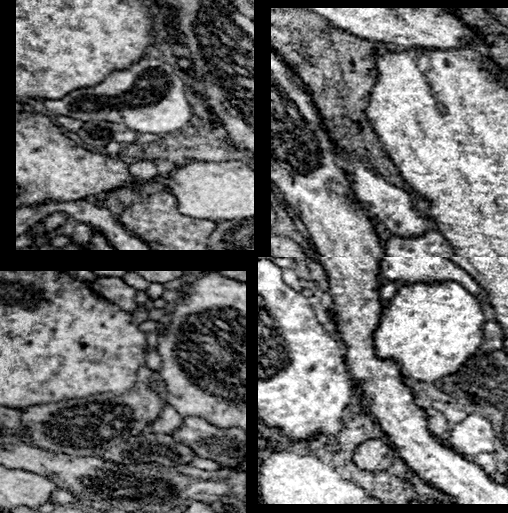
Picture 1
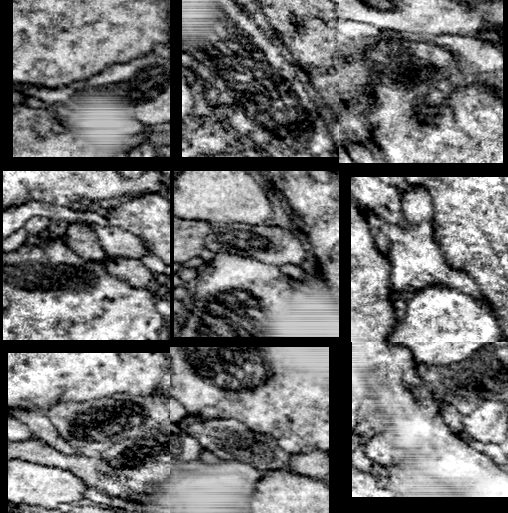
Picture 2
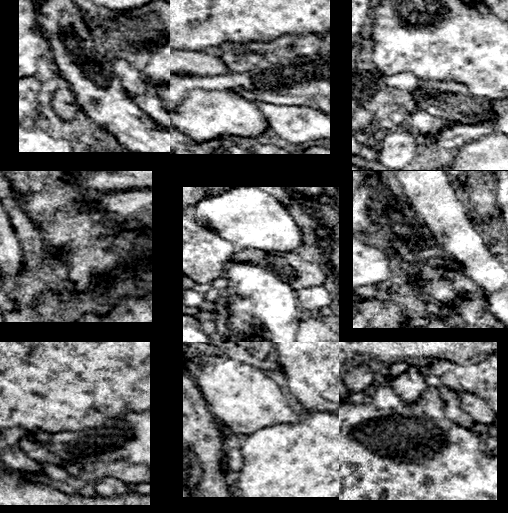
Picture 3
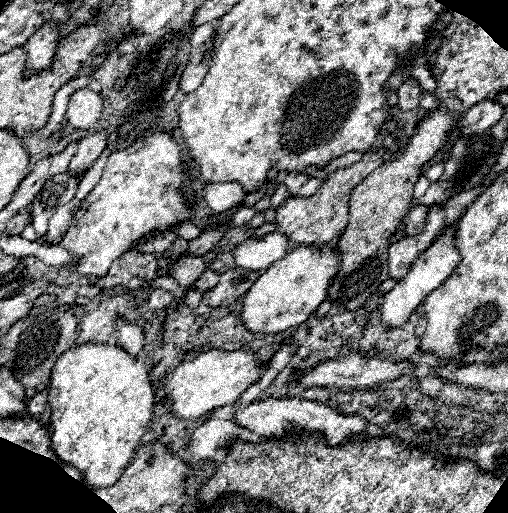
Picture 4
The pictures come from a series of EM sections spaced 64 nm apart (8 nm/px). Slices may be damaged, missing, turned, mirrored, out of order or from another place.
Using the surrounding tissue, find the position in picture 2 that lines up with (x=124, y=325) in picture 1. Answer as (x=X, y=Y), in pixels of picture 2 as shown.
(x=134, y=309)

